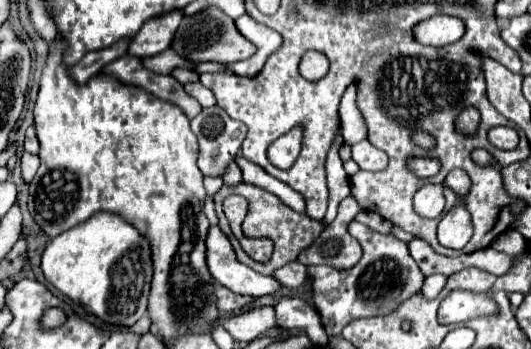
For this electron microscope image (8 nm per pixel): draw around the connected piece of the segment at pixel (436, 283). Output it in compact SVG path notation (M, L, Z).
M432 275L432 277L426 277L424 281L424 287L422 287L422 293L428 297L428 299L434 299L446 285L446 275Z

